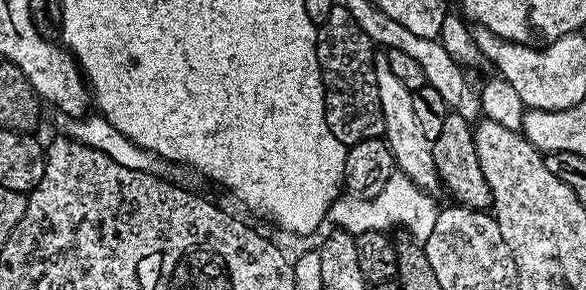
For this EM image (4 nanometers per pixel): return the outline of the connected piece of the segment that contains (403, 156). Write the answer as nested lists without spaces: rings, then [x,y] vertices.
[[[376,56],[375,74],[377,75],[377,95],[381,99],[381,111],[385,115],[383,137],[395,160],[396,170],[403,173],[424,193],[438,194],[441,186],[437,175],[437,167],[433,163],[432,142],[421,133],[420,124],[417,123],[416,114],[413,112],[412,90],[407,89],[395,78],[386,56]]]

